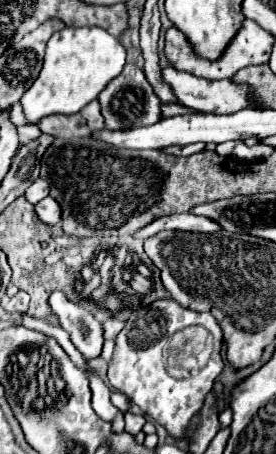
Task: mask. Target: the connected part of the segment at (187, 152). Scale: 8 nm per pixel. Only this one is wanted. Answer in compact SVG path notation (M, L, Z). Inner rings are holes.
M199 142L199 144L189 144L189 146L169 146L169 148L163 148L161 152L163 154L173 154L173 156L191 156L191 154L203 150L203 148L205 148L205 144Z

